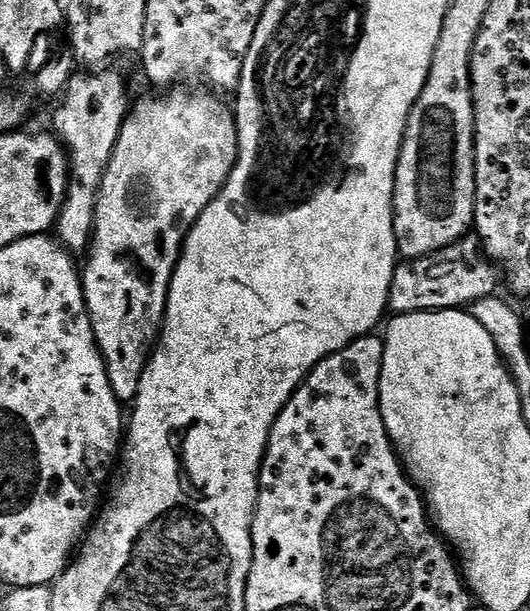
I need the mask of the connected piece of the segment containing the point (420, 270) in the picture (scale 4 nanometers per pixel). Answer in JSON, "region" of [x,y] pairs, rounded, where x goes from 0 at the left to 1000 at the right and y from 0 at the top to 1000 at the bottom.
{"region":[[[872,394],[855,404],[802,417],[796,424],[753,429],[749,440],[743,442],[734,507],[753,516],[768,516],[779,509],[853,509],[885,504],[898,491],[930,484],[940,476],[940,463],[943,470],[942,445],[926,435],[915,416],[887,417],[883,399],[885,396]]]}

